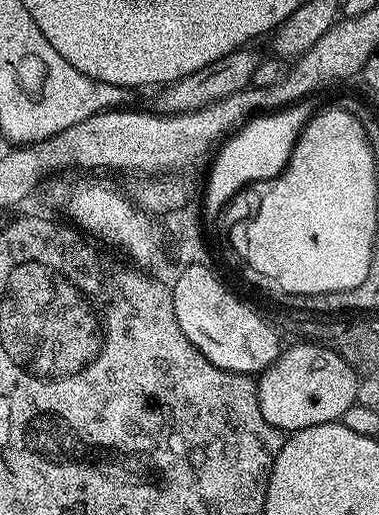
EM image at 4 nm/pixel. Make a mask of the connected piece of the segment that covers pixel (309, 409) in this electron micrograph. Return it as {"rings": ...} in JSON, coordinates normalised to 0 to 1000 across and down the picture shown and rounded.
{"rings":[[[810,664],[770,666],[741,682],[739,693],[702,720],[683,724],[675,738],[691,812],[752,843],[894,819],[902,804],[939,783],[939,759],[950,748],[945,722],[876,678]]]}

